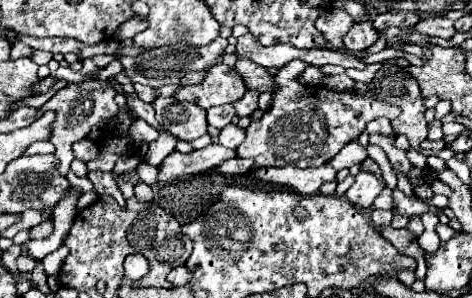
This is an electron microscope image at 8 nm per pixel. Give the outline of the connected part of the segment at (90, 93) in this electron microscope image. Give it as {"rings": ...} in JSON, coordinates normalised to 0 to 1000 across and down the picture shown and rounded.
{"rings":[[[180,268],[172,282],[142,282],[138,295],[121,302],[87,362],[78,362],[74,389],[95,383],[100,369],[117,376],[112,456],[104,456],[104,477],[117,490],[117,523],[125,537],[121,570],[129,570],[133,591],[142,591],[146,557],[150,557],[150,544],[159,530],[155,510],[150,510],[150,483],[172,470],[180,450],[189,450],[189,436],[197,423],[222,423],[222,416],[231,416],[252,383],[252,356],[239,336],[244,315],[248,315],[244,295],[235,295],[218,268]]]}

